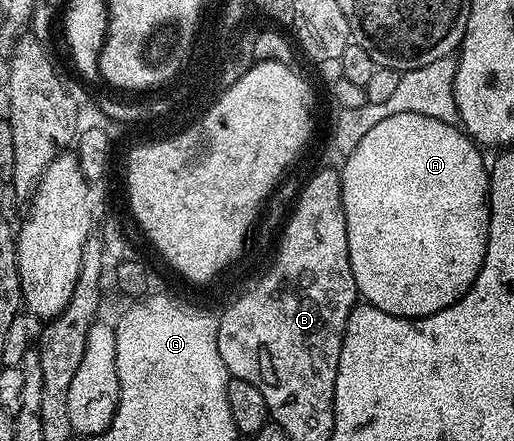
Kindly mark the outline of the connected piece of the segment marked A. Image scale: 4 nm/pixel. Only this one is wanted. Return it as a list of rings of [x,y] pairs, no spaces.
[[[398,112],[398,116],[386,116],[379,124],[374,124],[366,136],[358,143],[358,148],[343,159],[344,170],[339,171],[342,188],[342,204],[346,216],[346,240],[350,252],[350,268],[354,272],[356,289],[359,297],[367,305],[378,308],[382,312],[390,312],[399,318],[425,318],[431,314],[450,308],[461,296],[472,288],[474,280],[484,263],[488,247],[488,180],[490,177],[486,158],[480,155],[481,147],[459,125],[451,126],[442,120],[434,120],[430,116],[422,116],[418,112]]]

